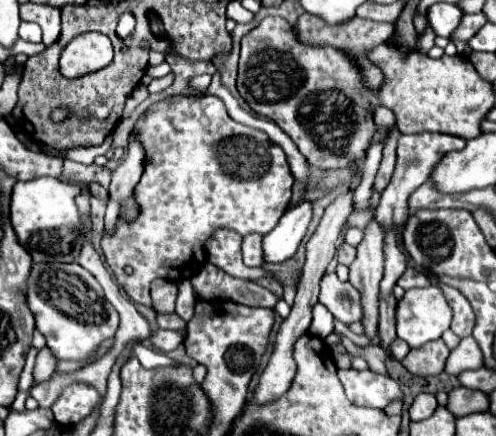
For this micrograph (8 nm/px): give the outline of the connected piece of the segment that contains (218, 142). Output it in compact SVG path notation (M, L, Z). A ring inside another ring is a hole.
M179 94L153 104L139 116L133 134L145 150L145 170L135 188L139 216L137 220L129 220L129 224L119 218L115 230L111 234L103 234L101 248L107 264L111 266L119 286L127 292L127 296L137 304L151 306L149 284L155 278L191 278L205 262L205 242L217 230L229 228L241 236L251 232L271 232L289 206L295 178L289 170L285 152L273 144L265 132L247 128L229 118L223 100L211 94ZM125 266L131 266L133 272L125 274Z

